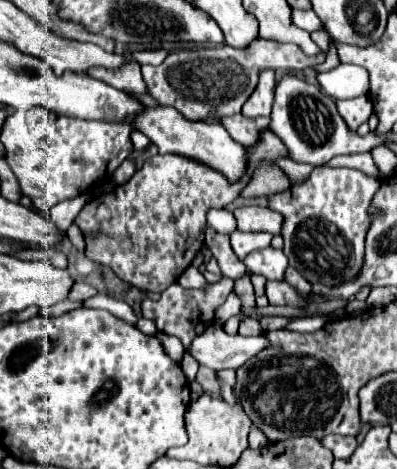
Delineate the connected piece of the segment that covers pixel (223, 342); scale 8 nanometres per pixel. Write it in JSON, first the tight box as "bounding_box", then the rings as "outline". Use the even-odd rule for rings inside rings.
{"bounding_box":[185,324,267,372],"outline":[[[211,324],[201,336],[195,336],[185,352],[191,354],[201,366],[217,372],[223,368],[235,370],[243,366],[267,344],[265,336],[245,338],[241,334],[227,334],[219,324]]]}

